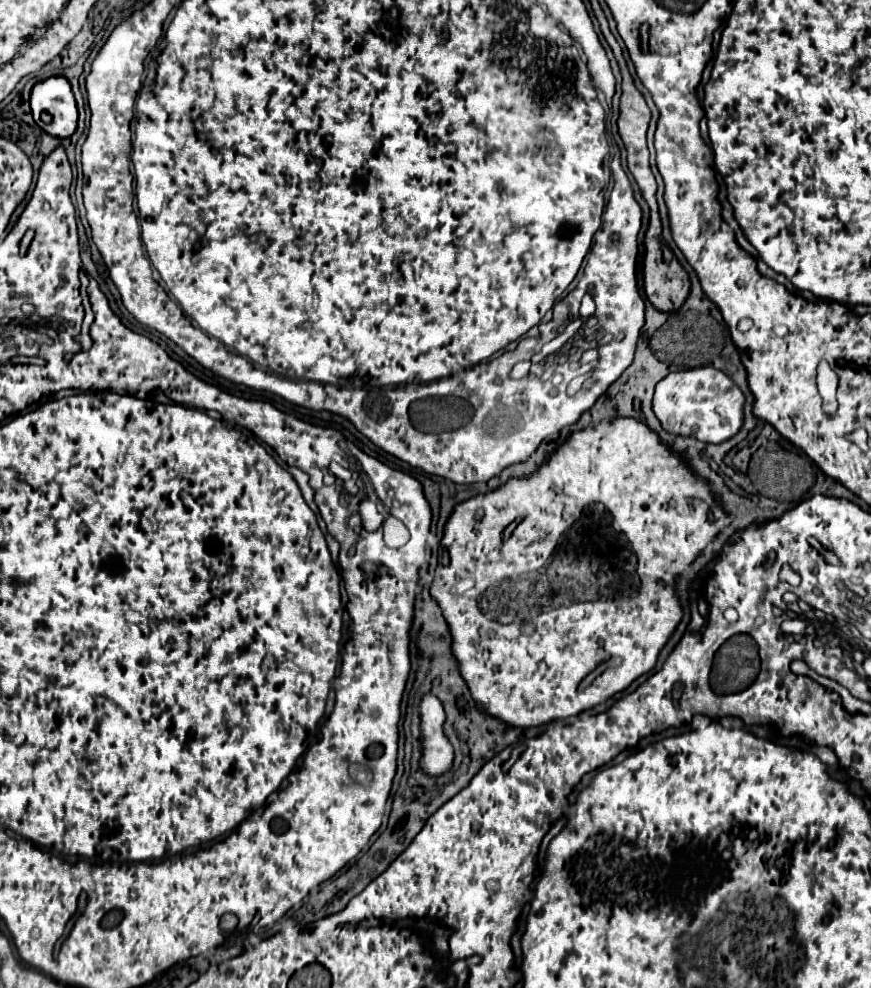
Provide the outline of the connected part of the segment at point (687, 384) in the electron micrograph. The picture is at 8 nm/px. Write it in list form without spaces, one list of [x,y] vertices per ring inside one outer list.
[[[696,367],[666,375],[656,385],[656,393],[652,399],[652,409],[664,431],[692,437],[702,443],[722,443],[736,435],[742,427],[742,407],[742,391],[728,375],[714,367]]]

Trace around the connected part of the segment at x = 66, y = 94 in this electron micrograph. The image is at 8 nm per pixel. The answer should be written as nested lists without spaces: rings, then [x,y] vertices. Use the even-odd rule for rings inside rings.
[[[48,77],[34,85],[32,97],[32,115],[34,121],[54,137],[72,137],[78,125],[78,109],[72,95],[72,87],[64,77]],[[46,111],[52,115],[52,123],[44,125],[40,113]]]

